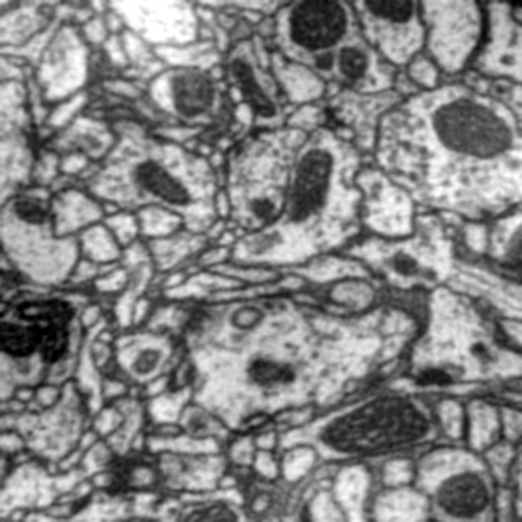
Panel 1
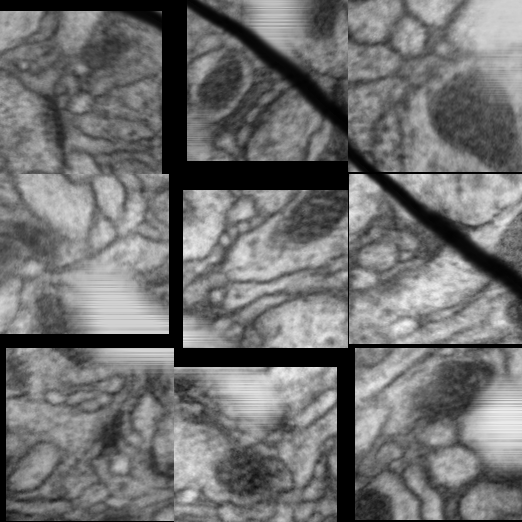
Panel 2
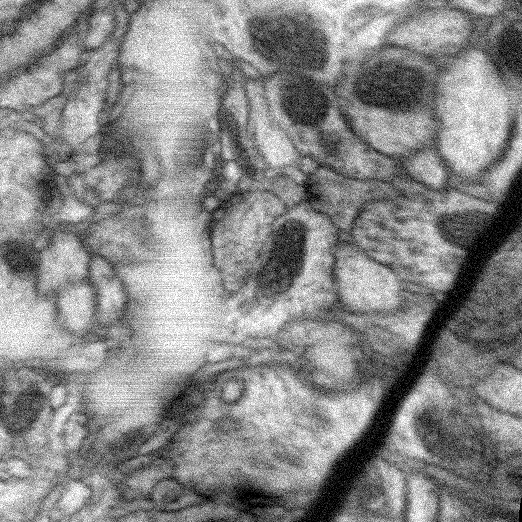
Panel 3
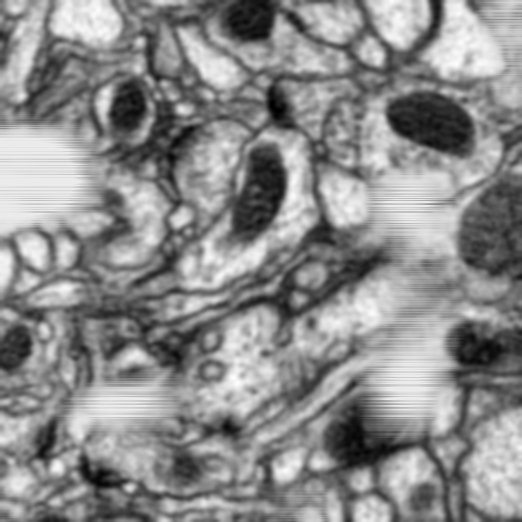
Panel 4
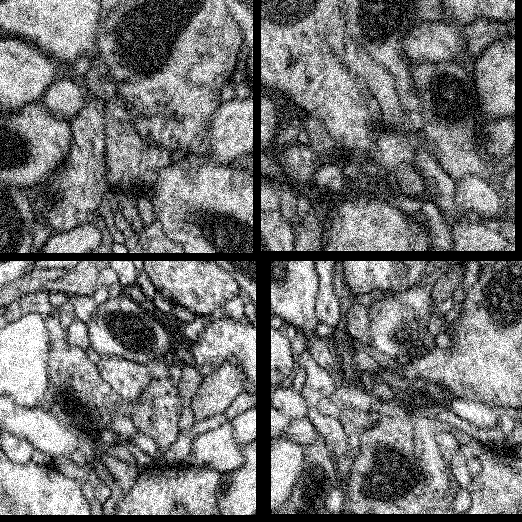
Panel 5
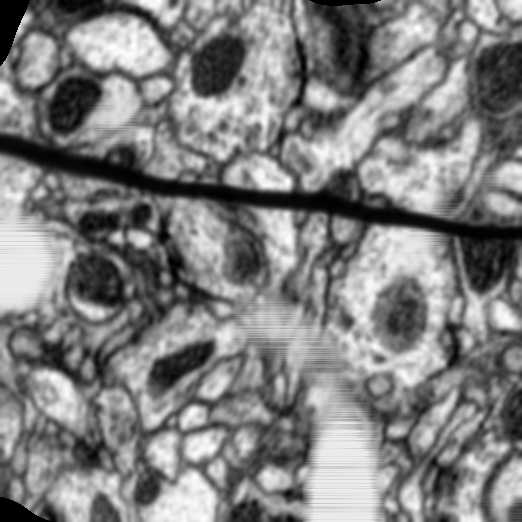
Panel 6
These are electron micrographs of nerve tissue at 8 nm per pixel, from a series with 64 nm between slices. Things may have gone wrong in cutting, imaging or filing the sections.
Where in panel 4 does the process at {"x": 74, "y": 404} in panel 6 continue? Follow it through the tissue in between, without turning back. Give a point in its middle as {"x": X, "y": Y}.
{"x": 25, "y": 43}

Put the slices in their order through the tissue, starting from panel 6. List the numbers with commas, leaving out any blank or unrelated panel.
6, 1, 3, 4, 2, 5

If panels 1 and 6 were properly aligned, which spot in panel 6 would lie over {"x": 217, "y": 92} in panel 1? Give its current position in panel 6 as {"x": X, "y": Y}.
{"x": 106, "y": 255}

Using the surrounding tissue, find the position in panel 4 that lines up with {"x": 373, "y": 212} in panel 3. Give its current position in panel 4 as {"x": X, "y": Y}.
{"x": 338, "y": 113}

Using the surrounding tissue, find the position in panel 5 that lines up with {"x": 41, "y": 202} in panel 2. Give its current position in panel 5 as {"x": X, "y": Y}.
{"x": 278, "y": 490}

